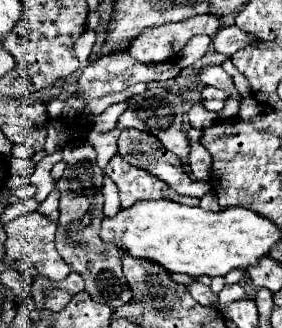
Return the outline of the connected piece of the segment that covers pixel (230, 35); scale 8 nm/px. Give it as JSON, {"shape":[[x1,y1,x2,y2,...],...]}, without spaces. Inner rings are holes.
{"shape":[[225,26,215,34,213,46,219,54,235,54,237,50,249,46,249,44,257,44,255,38,251,38,251,34,243,32,239,26]]}

